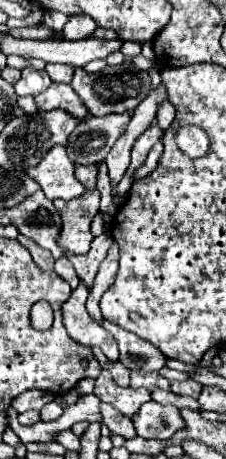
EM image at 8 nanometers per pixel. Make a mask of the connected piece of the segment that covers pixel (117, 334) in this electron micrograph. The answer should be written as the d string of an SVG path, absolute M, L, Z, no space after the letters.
M103 320L103 326L113 334L113 338L117 340L119 346L119 354L121 354L121 364L127 370L143 370L143 372L159 372L161 368L165 368L167 358L161 354L161 350L157 350L151 342L145 342L141 338L137 338L135 334L129 334L125 330L121 330L119 326L113 326L111 322Z

